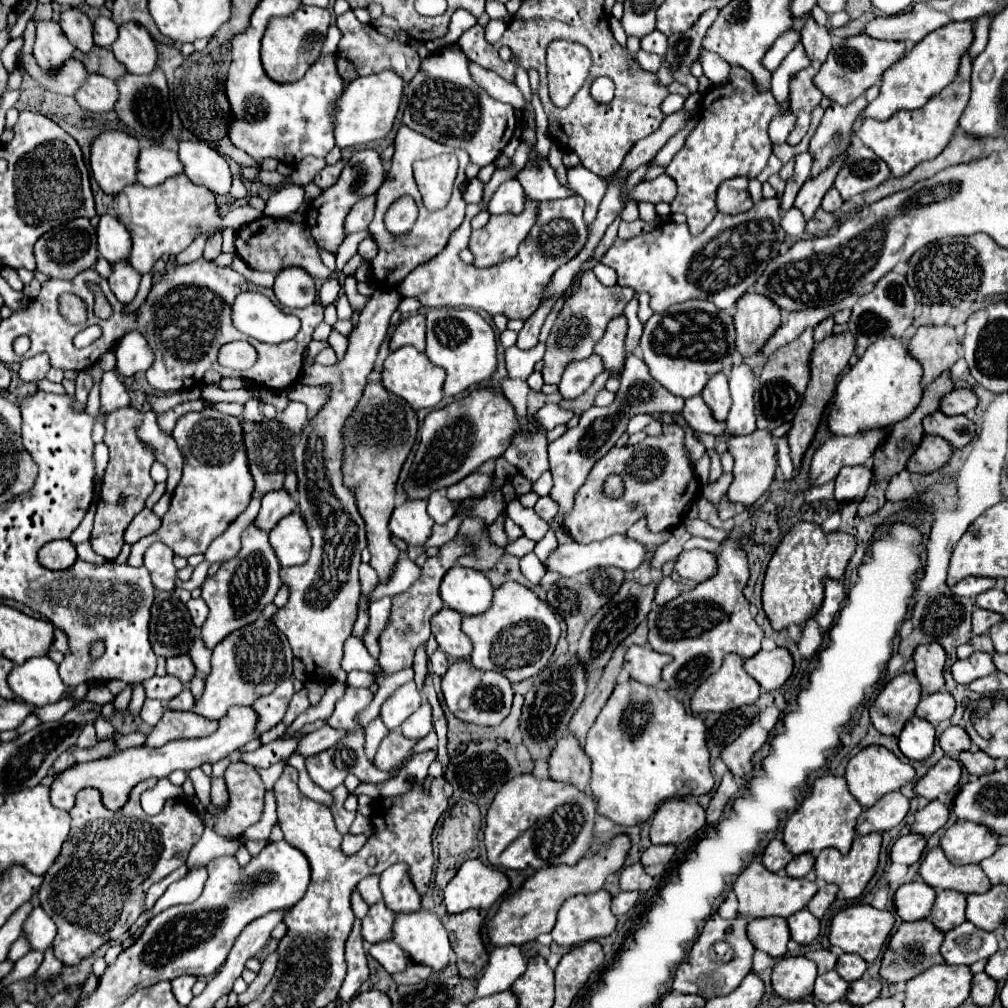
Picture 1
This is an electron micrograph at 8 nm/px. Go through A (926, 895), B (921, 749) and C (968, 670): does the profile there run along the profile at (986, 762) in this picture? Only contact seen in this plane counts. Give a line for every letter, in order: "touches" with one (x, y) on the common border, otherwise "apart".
A: apart
B: apart
C: apart

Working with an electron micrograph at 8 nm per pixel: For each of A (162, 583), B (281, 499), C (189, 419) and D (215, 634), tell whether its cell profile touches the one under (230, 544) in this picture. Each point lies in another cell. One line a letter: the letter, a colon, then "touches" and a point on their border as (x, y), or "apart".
A: apart
B: touches (258, 511)
C: touches (229, 525)
D: touches (240, 545)

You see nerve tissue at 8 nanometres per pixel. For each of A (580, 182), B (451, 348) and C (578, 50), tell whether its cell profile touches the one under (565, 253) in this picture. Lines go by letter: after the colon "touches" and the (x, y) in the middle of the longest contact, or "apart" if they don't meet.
A: touches (583, 209)
B: touches (452, 306)
C: apart

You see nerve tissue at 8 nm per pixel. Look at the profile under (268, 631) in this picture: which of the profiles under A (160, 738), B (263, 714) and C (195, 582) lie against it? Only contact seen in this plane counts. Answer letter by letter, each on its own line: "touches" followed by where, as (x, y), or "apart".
A: touches (203, 716)
B: touches (271, 691)
C: apart

